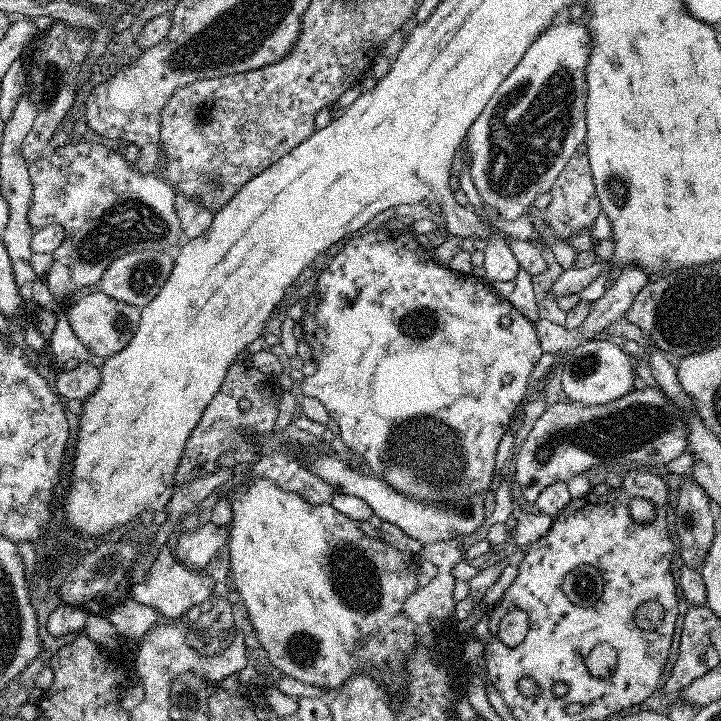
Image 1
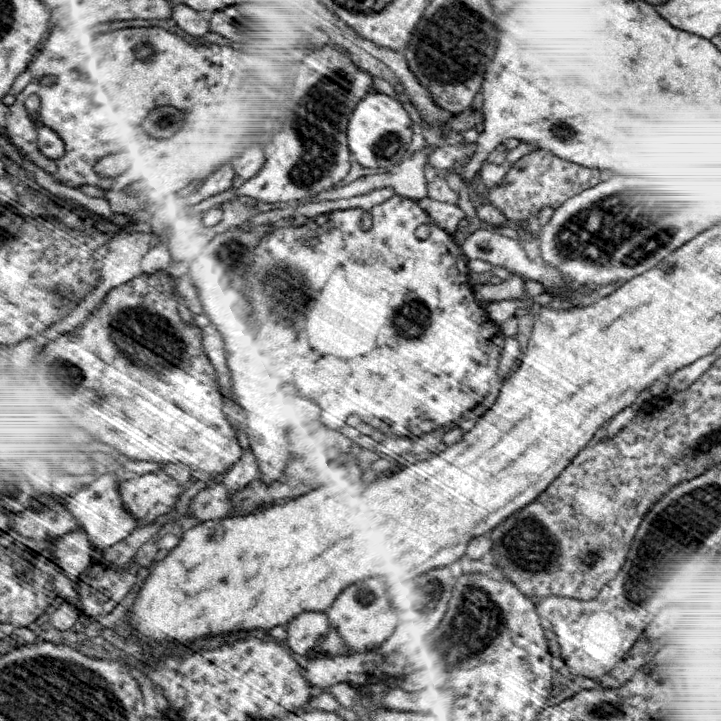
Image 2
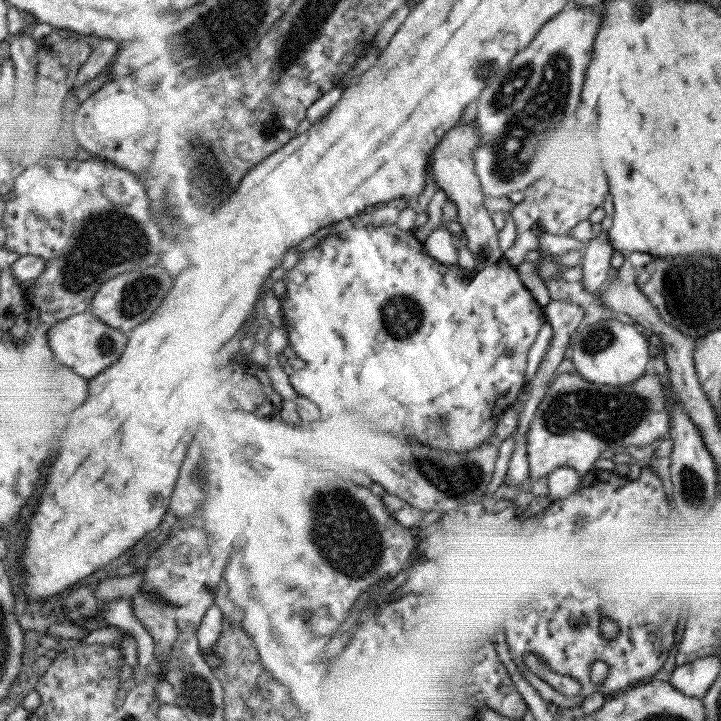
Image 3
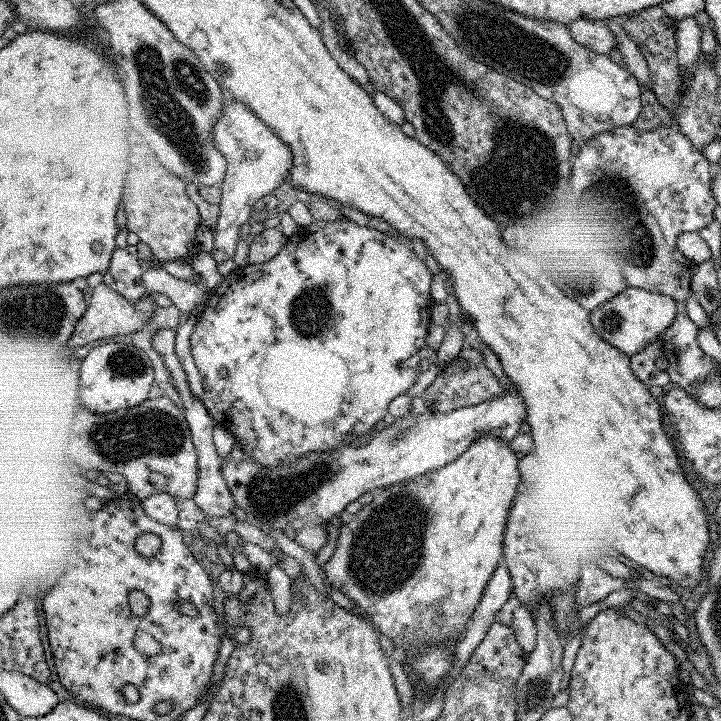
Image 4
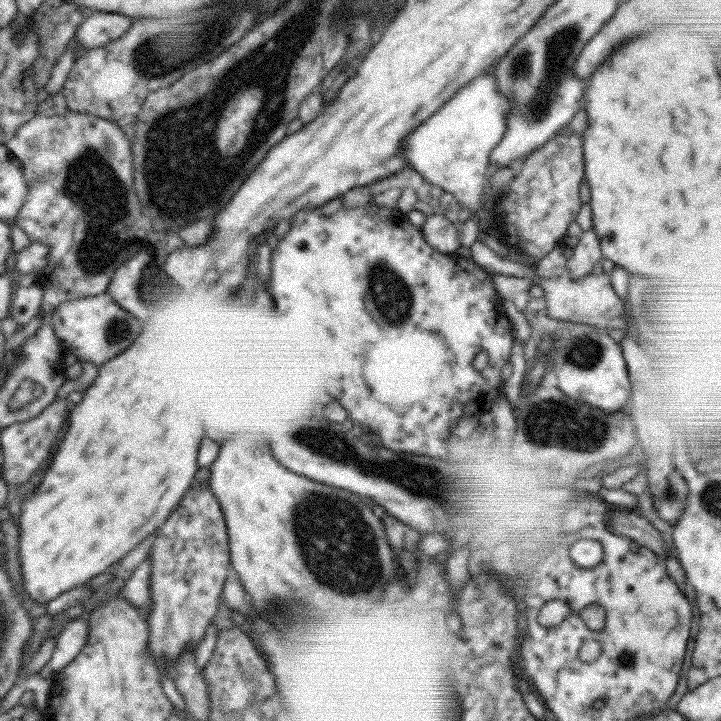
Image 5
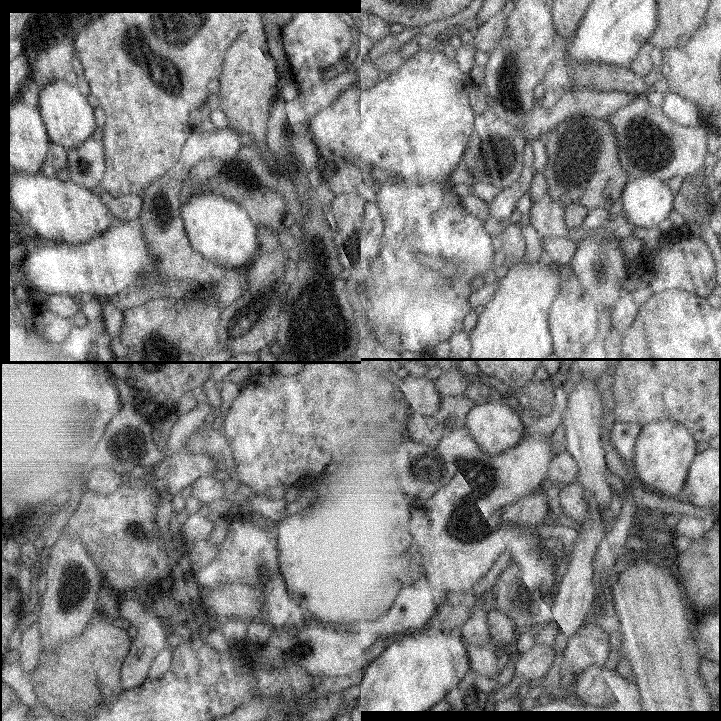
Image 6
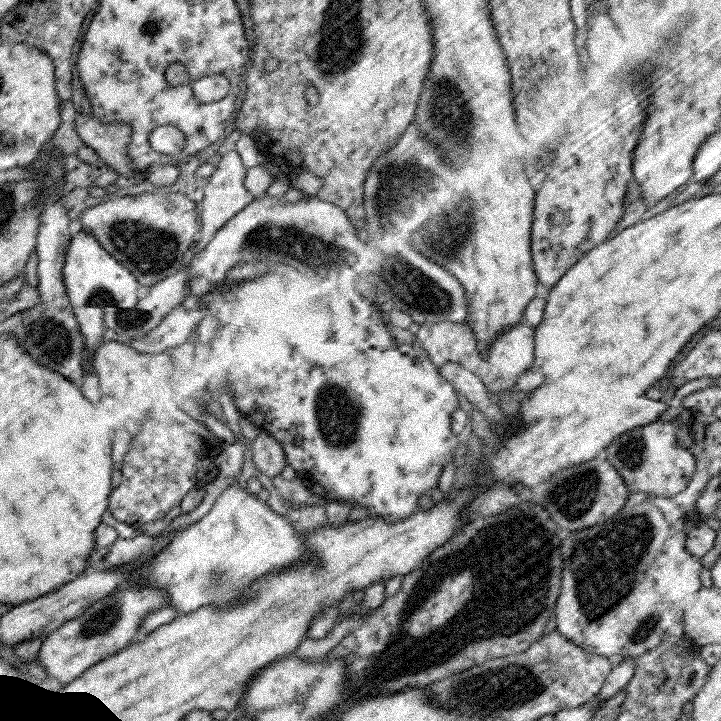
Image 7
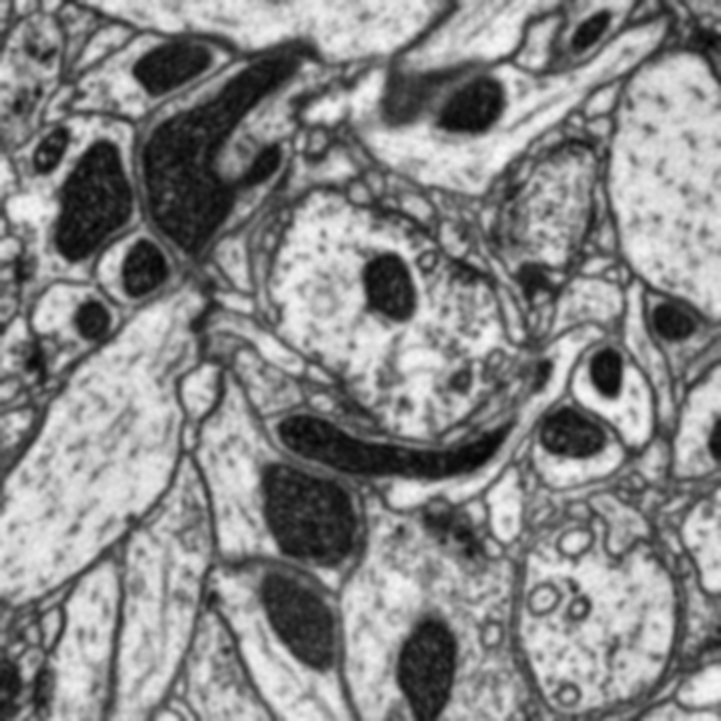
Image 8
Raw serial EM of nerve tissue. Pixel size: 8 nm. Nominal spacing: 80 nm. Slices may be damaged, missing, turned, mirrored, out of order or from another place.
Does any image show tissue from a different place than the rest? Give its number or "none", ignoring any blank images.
6

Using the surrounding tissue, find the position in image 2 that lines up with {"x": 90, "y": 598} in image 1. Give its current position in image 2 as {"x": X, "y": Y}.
{"x": 86, "y": 591}

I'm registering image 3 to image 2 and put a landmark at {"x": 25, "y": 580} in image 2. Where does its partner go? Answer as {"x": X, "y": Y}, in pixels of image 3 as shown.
{"x": 86, "y": 684}

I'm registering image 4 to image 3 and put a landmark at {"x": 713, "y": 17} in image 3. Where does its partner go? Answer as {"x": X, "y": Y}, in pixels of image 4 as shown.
{"x": 14, "y": 41}

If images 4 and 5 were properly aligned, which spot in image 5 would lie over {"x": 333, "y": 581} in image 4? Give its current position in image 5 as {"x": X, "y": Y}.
{"x": 401, "y": 590}

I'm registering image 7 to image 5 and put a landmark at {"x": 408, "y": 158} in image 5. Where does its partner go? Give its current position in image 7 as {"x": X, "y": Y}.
{"x": 283, "y": 534}

